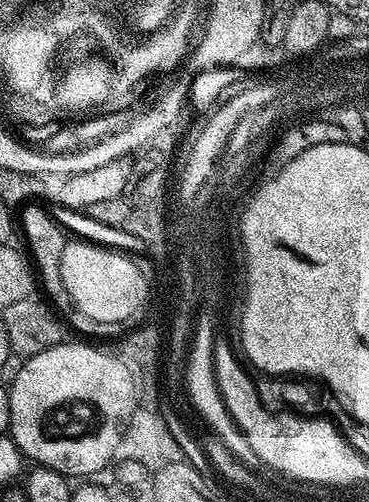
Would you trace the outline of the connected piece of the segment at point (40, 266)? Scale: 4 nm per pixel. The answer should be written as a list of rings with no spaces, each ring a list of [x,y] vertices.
[[[40,204],[25,205],[19,213],[20,212],[20,218],[18,214],[18,226],[19,229],[20,226],[24,229],[24,238],[28,241],[29,251],[27,250],[27,253],[34,263],[34,270],[38,275],[39,285],[40,282],[44,285],[45,292],[43,291],[43,293],[46,295],[47,301],[63,315],[67,325],[71,327],[71,329],[73,326],[73,328],[80,333],[77,335],[87,336],[89,339],[100,338],[99,340],[115,340],[120,338],[121,335],[127,334],[130,330],[129,323],[115,322],[114,324],[106,324],[102,320],[90,320],[90,316],[86,316],[86,312],[79,310],[70,300],[70,292],[66,292],[66,288],[62,284],[62,252],[66,245],[66,234],[65,231],[61,230],[60,225],[52,218],[51,213],[49,213],[47,209],[43,210]]]

